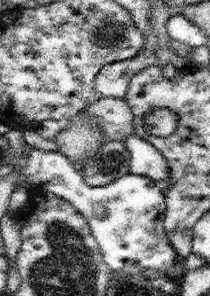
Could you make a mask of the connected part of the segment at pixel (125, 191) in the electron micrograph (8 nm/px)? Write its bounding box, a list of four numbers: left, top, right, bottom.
[20,143,178,272]

